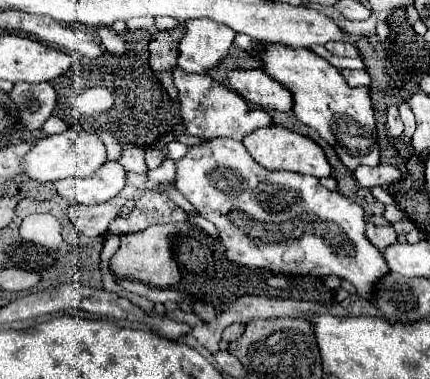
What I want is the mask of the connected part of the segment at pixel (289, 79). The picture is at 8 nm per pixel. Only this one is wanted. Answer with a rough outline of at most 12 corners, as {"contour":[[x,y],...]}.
{"contour":[[234,45],[292,93],[348,169],[376,167],[368,87],[308,49]]}

